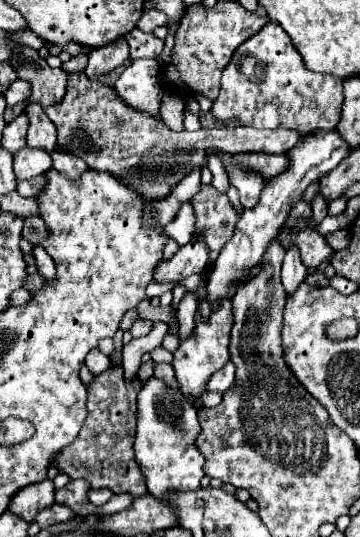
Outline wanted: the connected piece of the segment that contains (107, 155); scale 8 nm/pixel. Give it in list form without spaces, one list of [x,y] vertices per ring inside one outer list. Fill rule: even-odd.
[[[84,73],[70,75],[68,93],[64,95],[62,103],[46,107],[46,115],[58,129],[58,147],[62,151],[80,155],[88,167],[112,173],[148,199],[170,195],[170,191],[192,169],[202,167],[208,147],[220,147],[230,155],[248,151],[284,153],[290,151],[300,139],[304,139],[304,135],[288,129],[270,131],[254,127],[220,127],[200,129],[194,133],[176,133],[160,119],[132,111],[132,107],[116,99],[112,87],[106,87],[96,79],[88,79]]]

